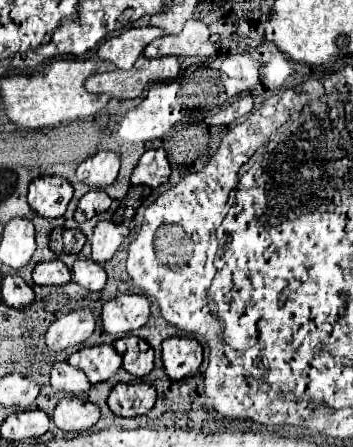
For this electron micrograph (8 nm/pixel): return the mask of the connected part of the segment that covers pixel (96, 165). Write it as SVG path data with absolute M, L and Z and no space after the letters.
M98 152L78 166L76 178L90 188L104 188L116 180L118 168L120 156L116 152Z

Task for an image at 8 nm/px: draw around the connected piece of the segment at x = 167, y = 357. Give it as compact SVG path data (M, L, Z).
M168 338L162 342L162 366L170 380L180 382L198 372L202 346L192 338Z

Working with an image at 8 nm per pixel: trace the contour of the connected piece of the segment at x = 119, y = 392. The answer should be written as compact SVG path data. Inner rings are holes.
M116 384L108 396L108 408L122 418L148 414L156 404L156 390L150 384Z

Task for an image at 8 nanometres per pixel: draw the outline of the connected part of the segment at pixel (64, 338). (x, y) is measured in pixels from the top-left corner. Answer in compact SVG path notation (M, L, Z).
M88 308L74 310L50 324L44 342L52 352L60 352L70 346L82 346L82 342L94 332L94 328L96 322Z

